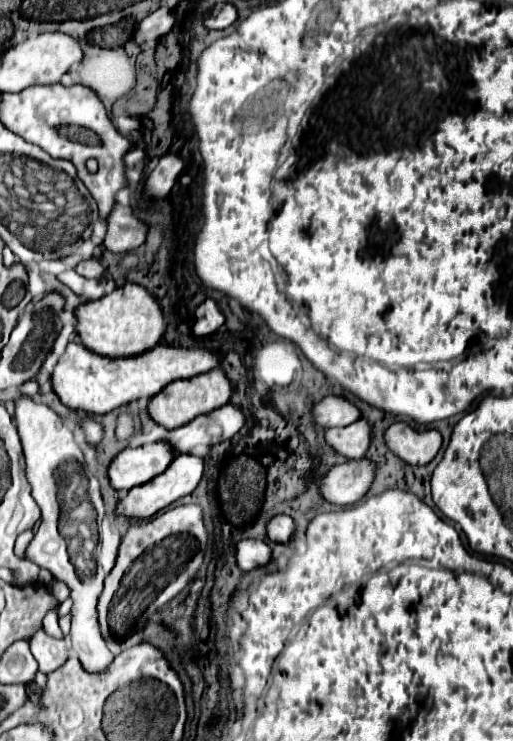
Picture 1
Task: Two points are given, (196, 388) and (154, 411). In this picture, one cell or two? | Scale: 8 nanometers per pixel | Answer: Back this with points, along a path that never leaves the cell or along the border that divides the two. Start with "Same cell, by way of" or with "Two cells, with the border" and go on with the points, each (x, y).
Same cell, by way of (172, 402)

